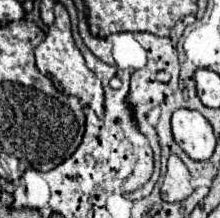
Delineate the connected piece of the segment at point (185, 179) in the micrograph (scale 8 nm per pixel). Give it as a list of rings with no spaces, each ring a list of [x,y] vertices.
[[[171,154],[167,162],[167,172],[161,184],[161,198],[165,202],[181,202],[191,192],[193,192],[193,186],[191,186],[191,174],[187,166],[175,154]]]

